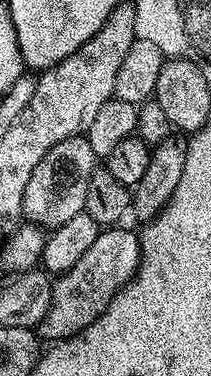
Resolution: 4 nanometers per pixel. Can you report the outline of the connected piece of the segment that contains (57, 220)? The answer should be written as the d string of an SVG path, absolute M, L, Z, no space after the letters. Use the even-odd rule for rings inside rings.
M85 136L69 137L56 143L56 147L52 147L52 151L48 151L48 155L36 163L36 171L32 171L28 187L24 187L22 212L25 220L31 225L41 225L43 229L52 231L68 223L72 215L83 212L88 195L88 179L95 168L96 158Z

